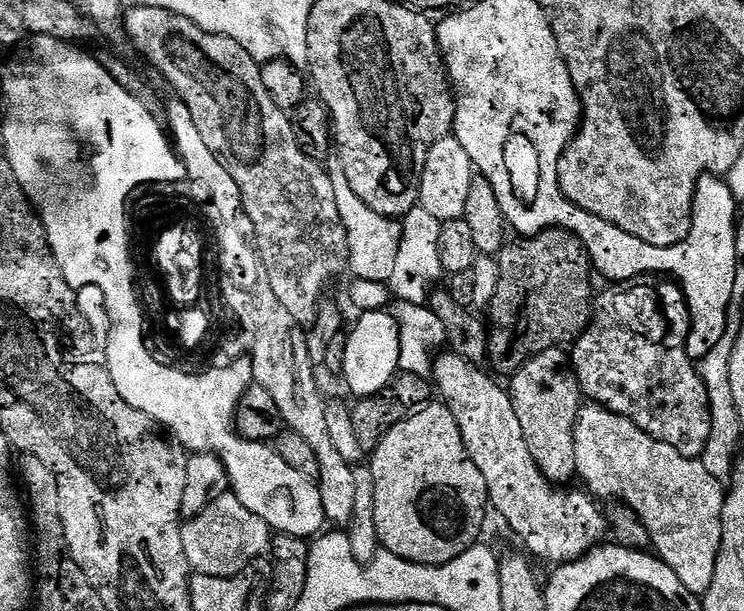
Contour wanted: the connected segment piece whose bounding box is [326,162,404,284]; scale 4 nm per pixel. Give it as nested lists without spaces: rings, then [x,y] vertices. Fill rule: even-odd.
[[[338,162],[329,163],[326,171],[334,186],[334,199],[338,201],[338,214],[342,214],[342,226],[348,239],[348,272],[357,280],[388,284],[402,246],[404,230],[401,221],[378,214],[378,210],[370,210],[370,206],[350,190],[350,182],[346,182],[346,174]]]

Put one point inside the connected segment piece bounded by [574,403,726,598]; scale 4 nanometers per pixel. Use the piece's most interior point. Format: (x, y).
(680, 503)

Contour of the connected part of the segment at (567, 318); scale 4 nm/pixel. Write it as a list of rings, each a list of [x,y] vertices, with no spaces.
[[[547,228],[536,236],[514,240],[499,253],[498,294],[494,294],[492,303],[486,309],[490,364],[493,364],[504,378],[511,377],[527,360],[546,350],[571,345],[584,333],[594,307],[592,260],[584,249],[584,243],[574,233],[567,232],[564,228]]]

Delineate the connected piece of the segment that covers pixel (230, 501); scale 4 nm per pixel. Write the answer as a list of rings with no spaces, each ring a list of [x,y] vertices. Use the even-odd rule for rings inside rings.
[[[234,495],[218,498],[202,514],[191,517],[181,527],[182,550],[193,573],[214,578],[237,576],[250,562],[261,559],[270,548],[270,529],[258,514],[250,514]]]

